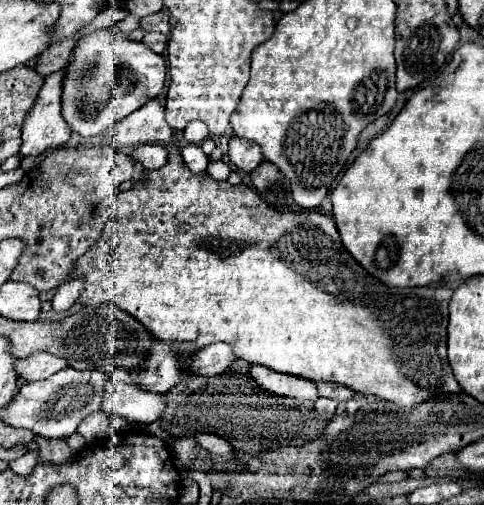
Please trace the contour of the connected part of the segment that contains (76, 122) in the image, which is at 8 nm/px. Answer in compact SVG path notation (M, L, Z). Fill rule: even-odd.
M109 28L97 30L81 40L67 68L69 72L63 82L63 118L81 136L99 136L115 122L139 110L147 100L153 100L161 92L167 74L161 54Z

